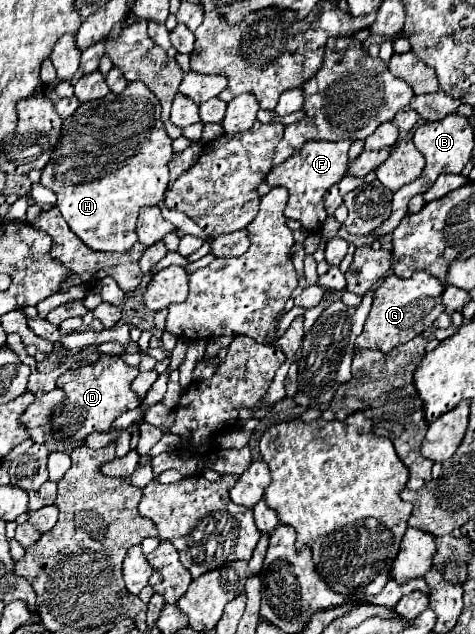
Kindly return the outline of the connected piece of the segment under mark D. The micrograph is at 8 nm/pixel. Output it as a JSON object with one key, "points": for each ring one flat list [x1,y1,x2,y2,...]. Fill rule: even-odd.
{"points":[[104,355,90,365,70,367,56,381,56,387,64,391,64,399,54,407,50,419,52,437,64,443,64,447,74,449,82,445,90,433,108,431,116,417,140,405,140,397,130,387,138,373,140,373,138,367,130,367,120,357,110,357,110,355],[70,443,78,443,78,445,70,445]]}

